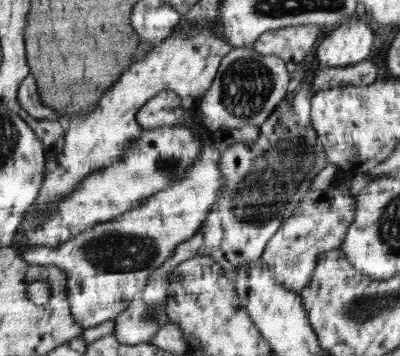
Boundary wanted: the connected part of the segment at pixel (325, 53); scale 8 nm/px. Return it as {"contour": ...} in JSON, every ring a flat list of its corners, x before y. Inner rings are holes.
{"contour":[[354,17,341,23,317,46,321,67,351,66,365,60,373,48,374,32]]}

